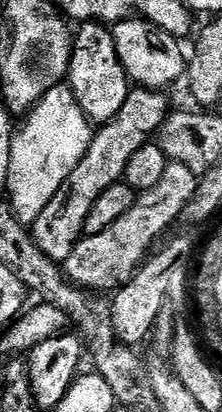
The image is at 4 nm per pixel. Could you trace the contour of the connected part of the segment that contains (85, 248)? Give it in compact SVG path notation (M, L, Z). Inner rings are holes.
M166 162L161 168L159 181L151 190L140 192L134 198L131 209L127 209L127 213L123 213L115 225L103 229L103 233L85 235L77 242L75 249L71 249L71 257L67 257L63 264L65 278L90 292L112 292L126 283L145 262L151 248L162 238L160 235L175 219L180 220L184 216L185 206L197 195L198 182L199 177L191 173L187 165Z

